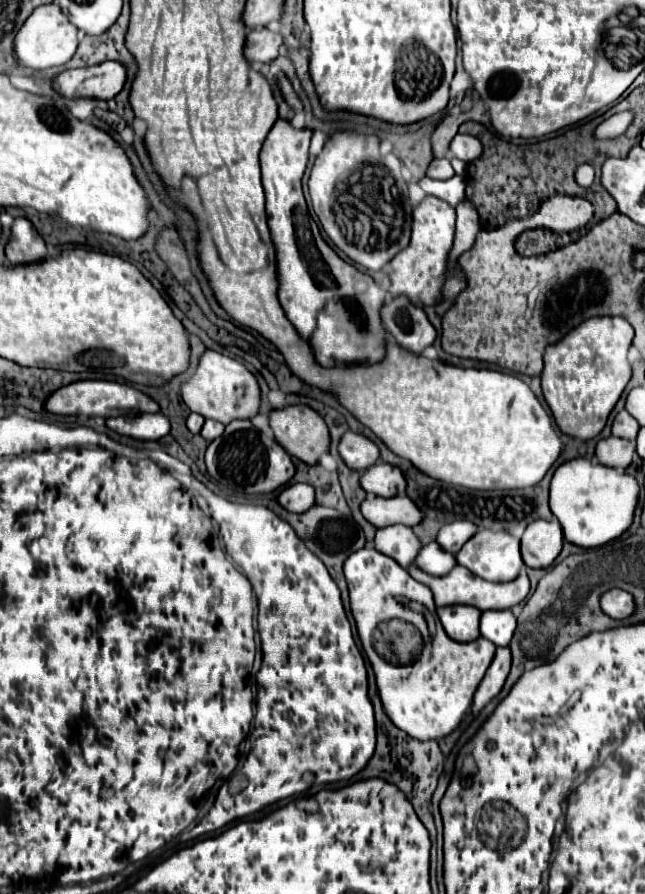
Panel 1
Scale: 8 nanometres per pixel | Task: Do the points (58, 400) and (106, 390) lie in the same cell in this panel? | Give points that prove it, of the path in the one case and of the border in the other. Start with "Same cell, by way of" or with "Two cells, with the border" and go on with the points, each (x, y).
Same cell, by way of (85, 397)

